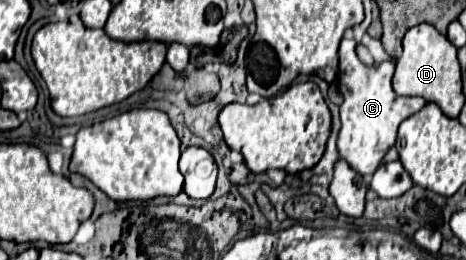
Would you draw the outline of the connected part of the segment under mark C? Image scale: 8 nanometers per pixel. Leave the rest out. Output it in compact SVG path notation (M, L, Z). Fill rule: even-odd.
M343 39L339 47L339 91L343 95L341 103L341 131L337 139L339 155L365 179L369 179L375 169L383 163L383 157L397 141L399 125L423 109L427 103L423 97L401 97L393 91L395 61L387 59L379 65L365 65L357 57L357 41Z

